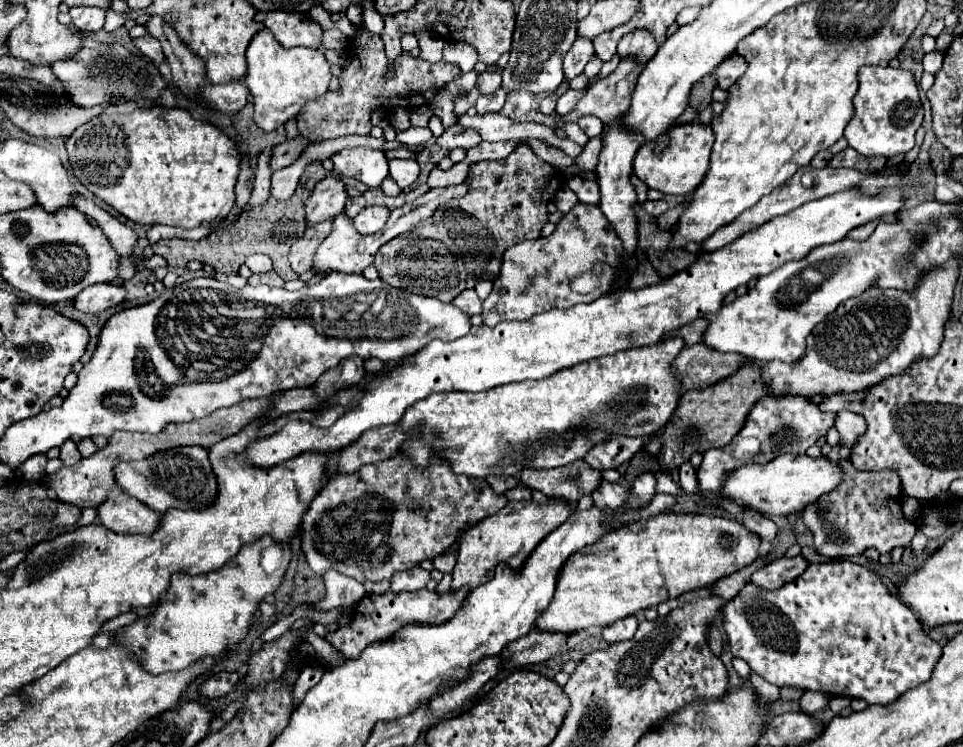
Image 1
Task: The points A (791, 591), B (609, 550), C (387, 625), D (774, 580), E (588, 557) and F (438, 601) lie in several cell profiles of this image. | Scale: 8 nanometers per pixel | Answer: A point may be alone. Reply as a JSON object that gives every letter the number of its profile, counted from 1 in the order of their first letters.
{"A":1,"B":2,"C":3,"D":4,"E":2,"F":3}

